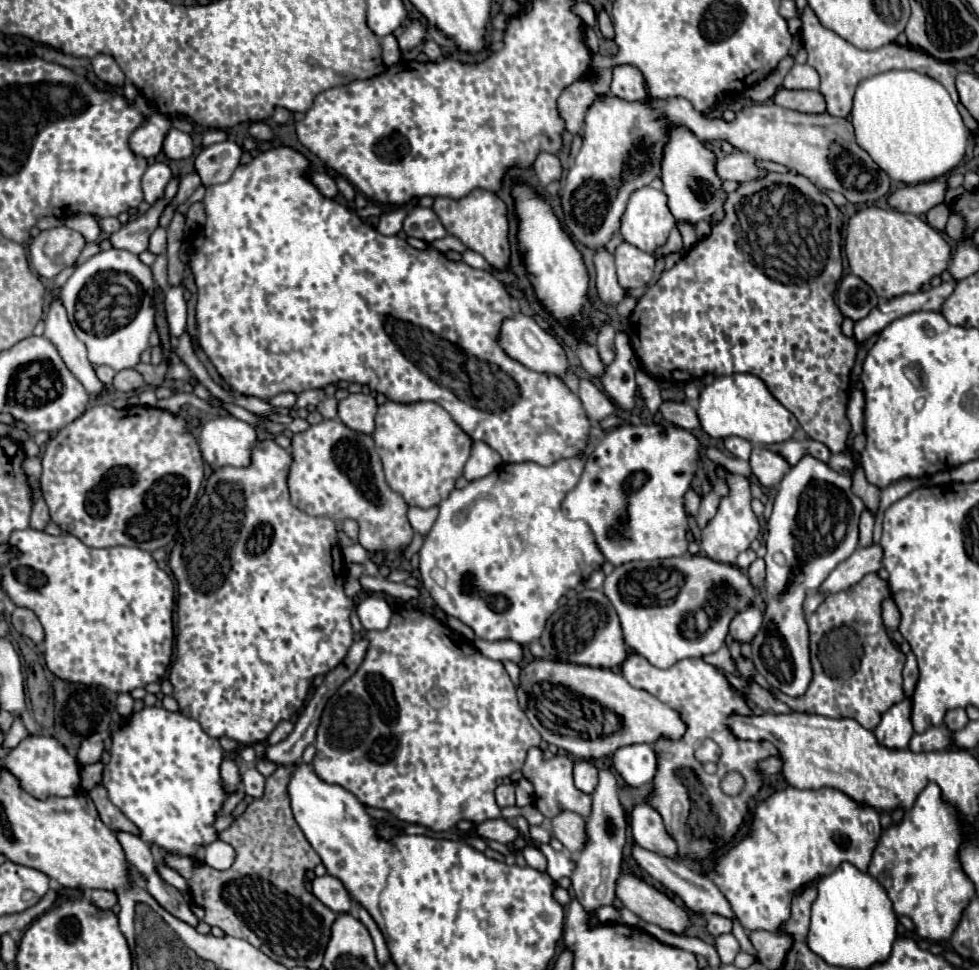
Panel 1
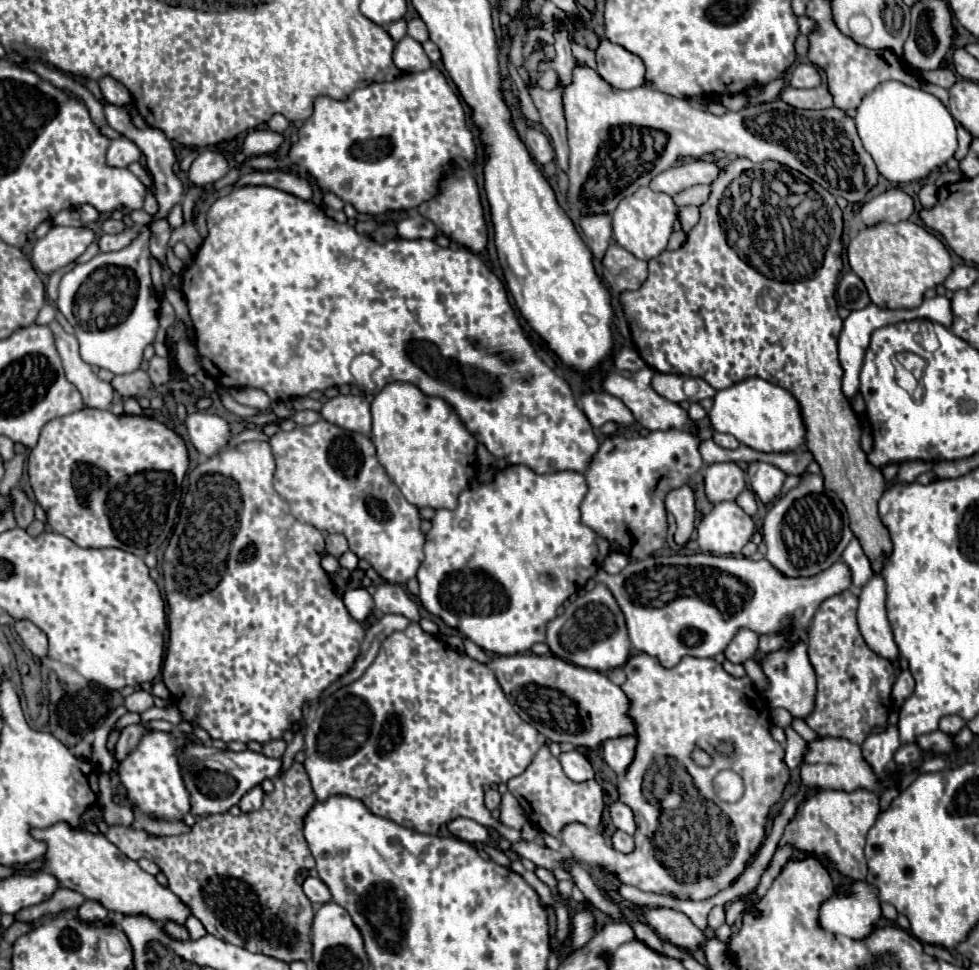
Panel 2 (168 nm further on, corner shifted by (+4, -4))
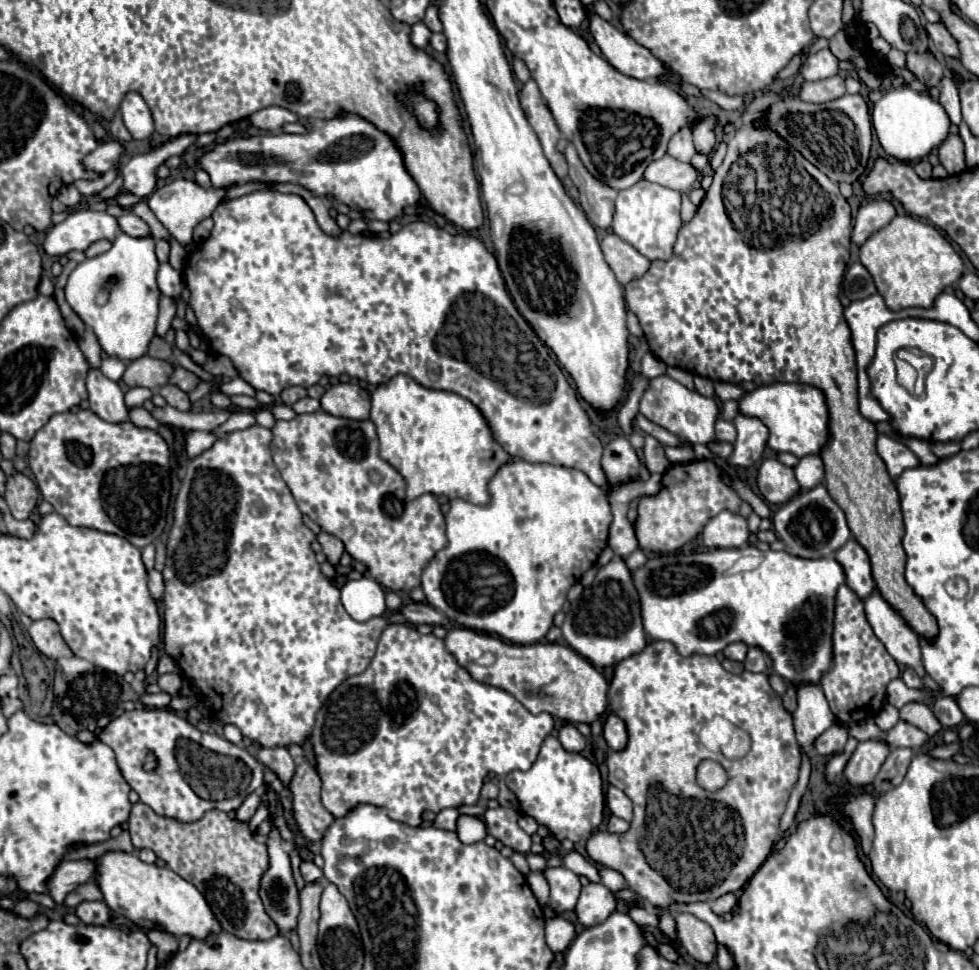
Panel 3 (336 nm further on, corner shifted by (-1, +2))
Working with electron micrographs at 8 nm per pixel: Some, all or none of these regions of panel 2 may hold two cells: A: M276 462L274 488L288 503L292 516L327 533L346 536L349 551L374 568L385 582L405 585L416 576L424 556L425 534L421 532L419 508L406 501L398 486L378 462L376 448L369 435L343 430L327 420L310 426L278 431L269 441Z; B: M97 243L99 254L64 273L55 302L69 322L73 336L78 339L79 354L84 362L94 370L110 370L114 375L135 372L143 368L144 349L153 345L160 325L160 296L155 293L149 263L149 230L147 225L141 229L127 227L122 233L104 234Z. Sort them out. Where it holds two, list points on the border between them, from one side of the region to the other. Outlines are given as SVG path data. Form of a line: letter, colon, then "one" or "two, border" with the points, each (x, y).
A: one
B: two, border (141, 229), (137, 236), (124, 247), (113, 251), (100, 251)

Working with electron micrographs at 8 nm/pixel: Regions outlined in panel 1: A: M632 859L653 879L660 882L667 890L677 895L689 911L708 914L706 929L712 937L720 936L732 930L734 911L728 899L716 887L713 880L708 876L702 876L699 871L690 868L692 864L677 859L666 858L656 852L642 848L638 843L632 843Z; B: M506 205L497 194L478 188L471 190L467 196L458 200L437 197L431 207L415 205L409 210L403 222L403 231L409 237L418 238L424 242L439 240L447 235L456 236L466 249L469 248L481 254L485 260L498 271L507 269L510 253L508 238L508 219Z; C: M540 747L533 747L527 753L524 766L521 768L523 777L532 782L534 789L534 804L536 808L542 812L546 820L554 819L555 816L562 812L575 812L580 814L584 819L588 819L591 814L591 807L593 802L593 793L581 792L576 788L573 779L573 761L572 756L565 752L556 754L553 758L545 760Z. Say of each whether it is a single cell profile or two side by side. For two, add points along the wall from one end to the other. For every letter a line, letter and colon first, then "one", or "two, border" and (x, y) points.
A: two, border (708, 914), (711, 912), (720, 913), (731, 919)
B: two, border (431, 207), (439, 221), (447, 234)
C: one

